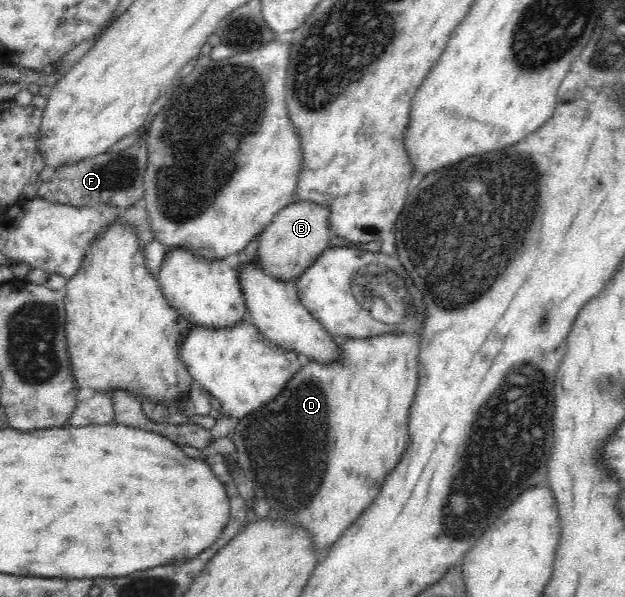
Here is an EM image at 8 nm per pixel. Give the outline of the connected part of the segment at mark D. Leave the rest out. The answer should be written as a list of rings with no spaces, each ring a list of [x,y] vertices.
[[[418,331],[415,332],[386,332],[381,333],[372,337],[363,337],[363,338],[336,338],[337,348],[339,349],[339,356],[331,362],[318,362],[312,360],[312,358],[303,359],[301,368],[298,368],[286,381],[286,385],[283,385],[282,393],[278,393],[278,397],[270,398],[262,407],[256,408],[254,411],[247,413],[244,417],[241,417],[237,420],[237,425],[233,429],[234,433],[229,436],[229,439],[232,441],[235,447],[234,458],[237,460],[237,464],[246,471],[248,477],[254,481],[252,489],[254,489],[254,494],[256,497],[264,499],[268,505],[269,509],[276,511],[278,516],[282,515],[284,519],[292,519],[296,524],[300,524],[312,532],[312,540],[314,540],[314,548],[322,549],[322,547],[330,547],[336,541],[340,534],[349,527],[349,525],[355,520],[355,517],[358,517],[358,514],[367,506],[370,505],[370,502],[378,495],[380,486],[384,481],[384,476],[398,463],[399,457],[402,455],[403,449],[406,447],[406,442],[408,441],[408,412],[410,406],[412,405],[413,399],[416,395],[417,385],[418,385],[418,356],[419,356],[419,343],[420,336]]]

